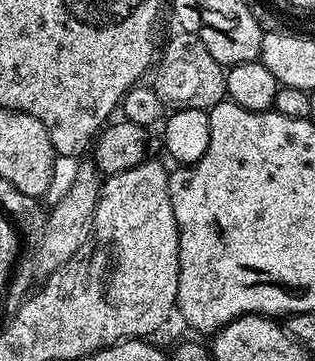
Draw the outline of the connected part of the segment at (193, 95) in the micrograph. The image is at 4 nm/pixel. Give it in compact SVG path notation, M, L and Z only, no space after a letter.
M186 32L178 33L168 40L164 50L162 47L154 63L153 88L160 100L168 107L210 111L211 107L224 101L227 93L227 75L224 67L220 66L217 60L213 60L213 56L209 56L209 48L205 48L205 44L201 44L197 36Z

